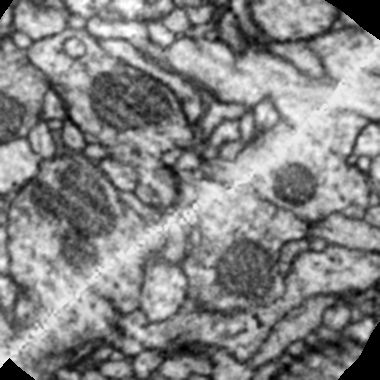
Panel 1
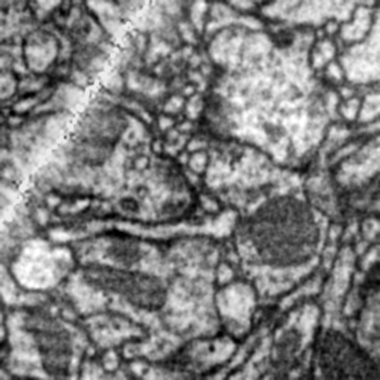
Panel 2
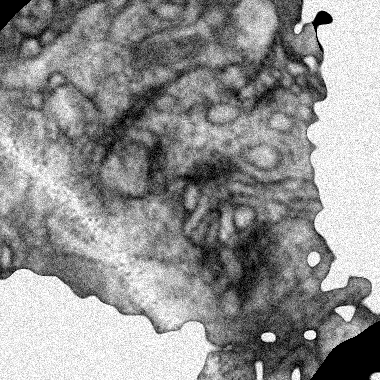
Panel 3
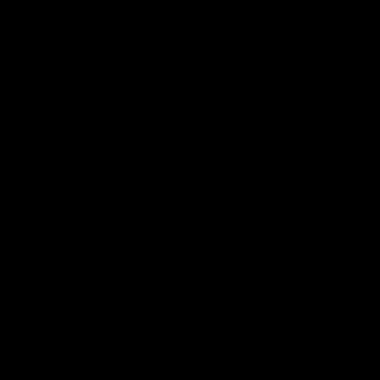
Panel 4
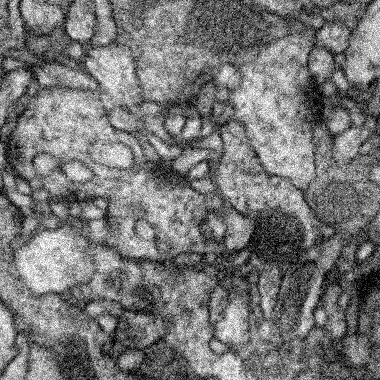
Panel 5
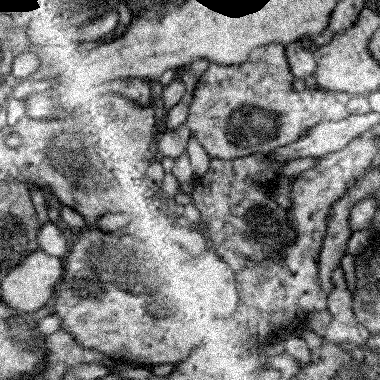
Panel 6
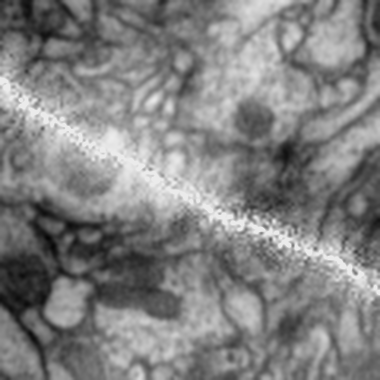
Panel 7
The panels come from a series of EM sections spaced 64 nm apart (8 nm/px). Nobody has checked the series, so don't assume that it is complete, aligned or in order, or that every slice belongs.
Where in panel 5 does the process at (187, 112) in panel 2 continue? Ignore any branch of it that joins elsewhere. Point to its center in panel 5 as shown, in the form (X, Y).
(193, 129)

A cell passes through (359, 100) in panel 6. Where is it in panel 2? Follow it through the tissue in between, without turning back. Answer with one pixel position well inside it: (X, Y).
(348, 109)

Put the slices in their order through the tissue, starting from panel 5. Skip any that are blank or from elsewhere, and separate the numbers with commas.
5, 3, 2, 7, 1, 6

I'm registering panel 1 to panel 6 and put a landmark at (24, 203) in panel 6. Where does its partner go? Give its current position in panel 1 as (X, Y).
(39, 98)

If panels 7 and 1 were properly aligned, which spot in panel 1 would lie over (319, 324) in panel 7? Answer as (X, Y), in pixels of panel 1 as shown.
(210, 356)

